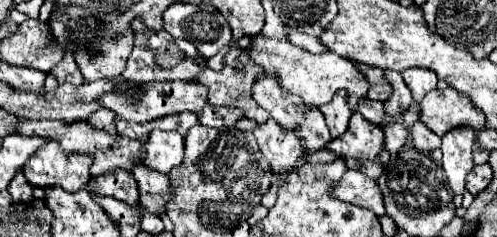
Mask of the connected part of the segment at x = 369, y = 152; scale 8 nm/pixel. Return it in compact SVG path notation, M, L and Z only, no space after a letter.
M359 111L351 115L351 127L337 139L331 139L327 149L353 159L375 159L385 145L385 135L381 127L369 123Z

